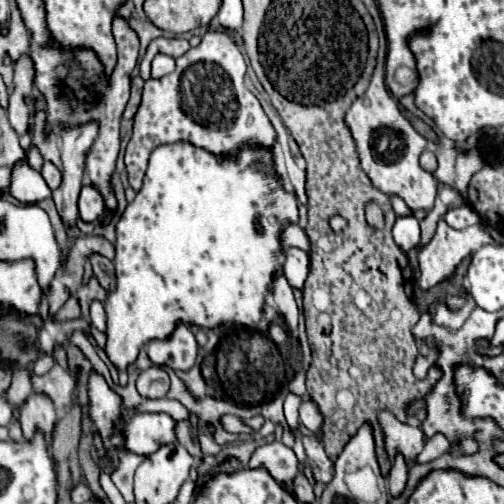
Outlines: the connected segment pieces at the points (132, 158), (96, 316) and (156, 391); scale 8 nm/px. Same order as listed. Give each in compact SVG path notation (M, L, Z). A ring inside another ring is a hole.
M209 30L197 48L177 58L175 72L145 82L143 102L135 114L133 136L125 152L129 184L135 192L141 188L149 154L161 144L189 142L219 158L237 158L245 148L275 148L275 128L245 86L245 70L245 58L229 34Z
M97 300L91 304L91 324L93 324L97 330L105 332L105 308L103 308L103 304L97 302Z
M151 366L147 370L143 370L137 378L137 392L143 398L165 398L165 394L169 392L169 376L163 368L159 366Z

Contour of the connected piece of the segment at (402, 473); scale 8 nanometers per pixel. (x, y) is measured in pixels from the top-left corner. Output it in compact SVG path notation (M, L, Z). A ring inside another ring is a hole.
M395 454L391 474L389 474L389 492L391 492L391 496L399 496L405 488L405 482L407 482L407 462L405 462L403 454Z

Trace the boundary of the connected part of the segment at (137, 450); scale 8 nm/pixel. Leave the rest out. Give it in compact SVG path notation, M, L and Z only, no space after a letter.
M145 412L145 414L131 416L121 426L123 450L137 454L137 456L153 454L161 444L175 442L173 424L175 424L175 420L167 414Z

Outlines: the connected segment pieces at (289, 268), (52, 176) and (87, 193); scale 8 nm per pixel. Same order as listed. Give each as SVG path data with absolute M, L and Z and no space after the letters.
M287 248L285 250L285 262L283 262L283 276L293 288L303 288L303 282L309 272L309 256L307 252L299 248Z
M45 162L45 164L43 164L41 174L43 174L43 178L45 178L45 182L47 182L47 186L49 186L51 190L57 190L57 188L59 188L59 184L61 184L61 172L59 172L51 162Z
M83 186L79 194L79 216L83 222L97 222L101 218L101 212L105 204L101 200L101 194L93 186Z

